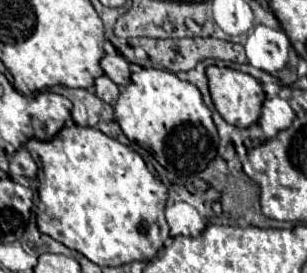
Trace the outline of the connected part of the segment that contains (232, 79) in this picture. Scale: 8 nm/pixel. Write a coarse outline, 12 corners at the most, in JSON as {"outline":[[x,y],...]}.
{"outline":[[218,65],[206,75],[230,125],[258,121],[266,93],[252,75]]}

